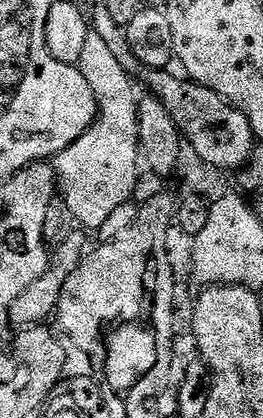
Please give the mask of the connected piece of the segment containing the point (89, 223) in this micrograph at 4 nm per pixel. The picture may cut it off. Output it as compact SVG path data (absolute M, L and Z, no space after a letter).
M89 36L78 63L82 76L97 92L108 90L108 102L99 103L99 111L106 120L96 119L68 149L54 160L54 176L61 197L67 202L77 223L85 229L102 227L131 196L138 178L140 149L137 140L137 108L139 97L132 87L129 67L123 66L110 52L106 40Z

